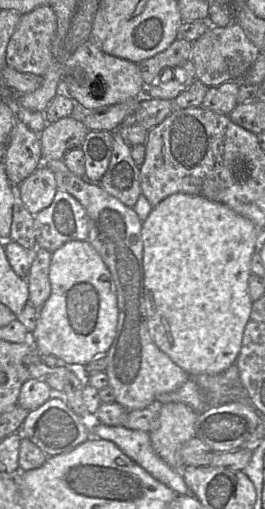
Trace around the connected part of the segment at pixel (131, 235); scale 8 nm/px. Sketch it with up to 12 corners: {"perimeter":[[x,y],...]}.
{"perimeter":[[63,159],[58,189],[89,217],[88,241],[118,305],[105,370],[128,411],[157,405],[191,376],[154,343],[142,223]]}

